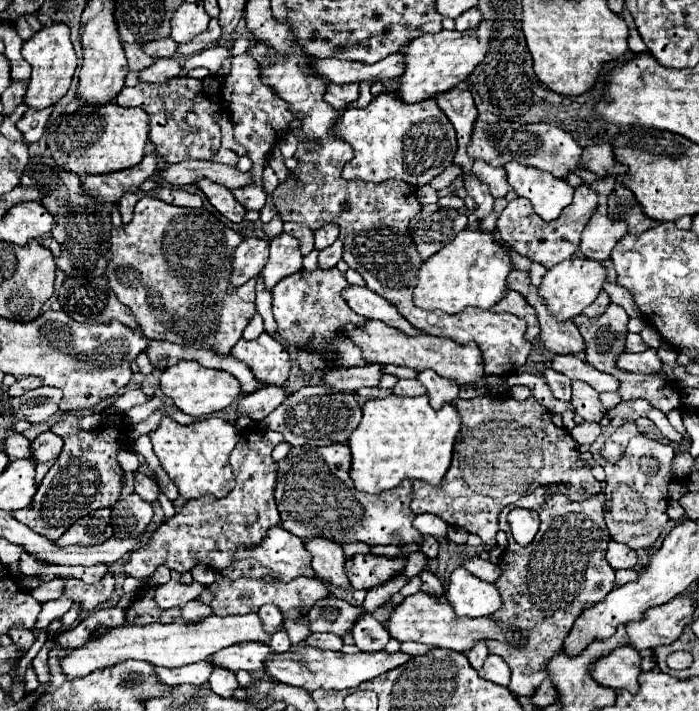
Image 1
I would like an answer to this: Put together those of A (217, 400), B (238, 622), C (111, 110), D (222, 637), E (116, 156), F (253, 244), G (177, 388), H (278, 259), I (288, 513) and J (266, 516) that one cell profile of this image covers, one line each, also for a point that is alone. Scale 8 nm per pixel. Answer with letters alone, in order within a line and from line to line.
A G
B D
C E
F
H
I
J

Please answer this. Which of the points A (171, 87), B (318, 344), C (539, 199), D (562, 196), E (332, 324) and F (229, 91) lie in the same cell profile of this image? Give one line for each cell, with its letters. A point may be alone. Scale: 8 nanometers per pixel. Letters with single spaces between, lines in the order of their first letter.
A
B E
C D
F

